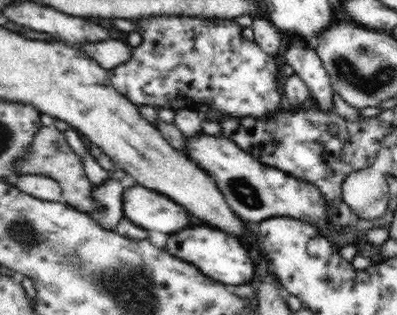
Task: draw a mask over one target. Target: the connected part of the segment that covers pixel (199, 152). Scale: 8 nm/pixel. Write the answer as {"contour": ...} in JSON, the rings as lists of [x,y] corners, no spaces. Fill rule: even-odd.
{"contour":[[[201,131],[195,137],[185,137],[185,148],[184,155],[214,179],[228,206],[243,221],[255,225],[272,217],[290,217],[311,223],[322,235],[330,230],[327,204],[317,186],[263,165],[225,135],[216,136]]]}

